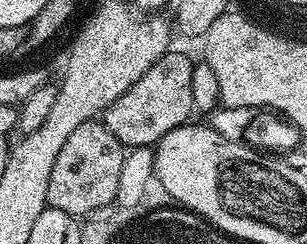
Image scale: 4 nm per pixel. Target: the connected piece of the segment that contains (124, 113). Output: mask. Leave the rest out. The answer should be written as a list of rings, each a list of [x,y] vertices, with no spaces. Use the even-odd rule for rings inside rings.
[[[169,49],[163,54],[142,77],[134,80],[114,104],[110,104],[102,112],[102,121],[114,136],[126,148],[155,147],[157,142],[166,136],[166,132],[174,132],[174,128],[185,125],[188,118],[194,114],[194,62],[188,59],[182,51]]]

